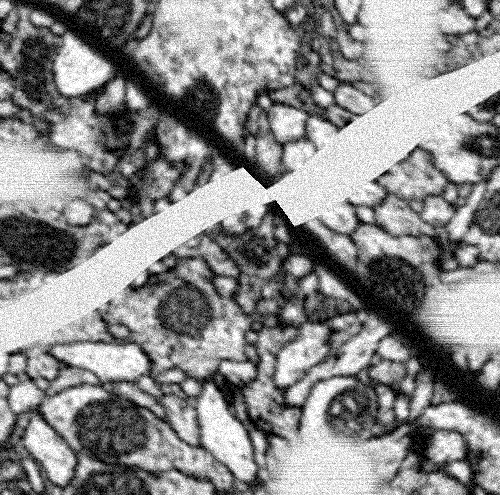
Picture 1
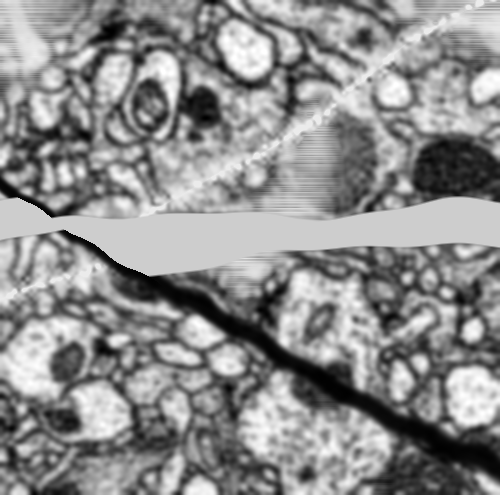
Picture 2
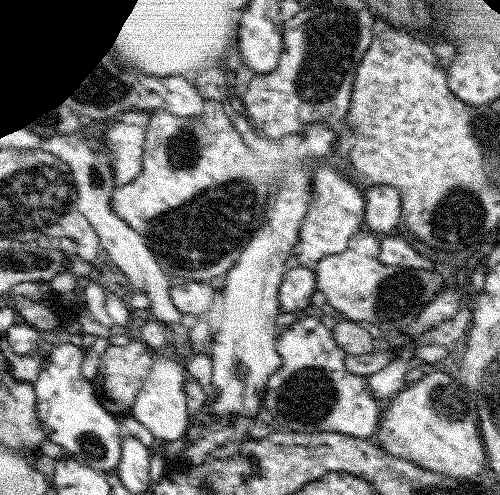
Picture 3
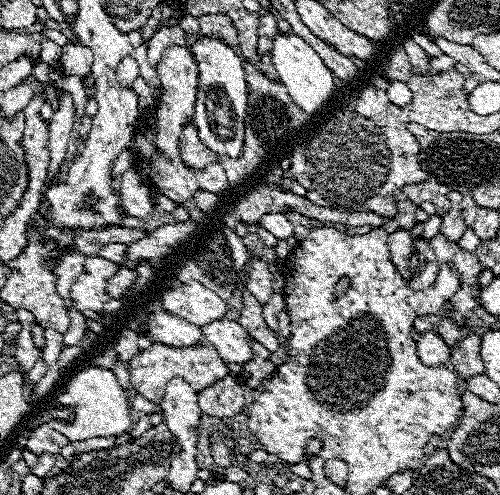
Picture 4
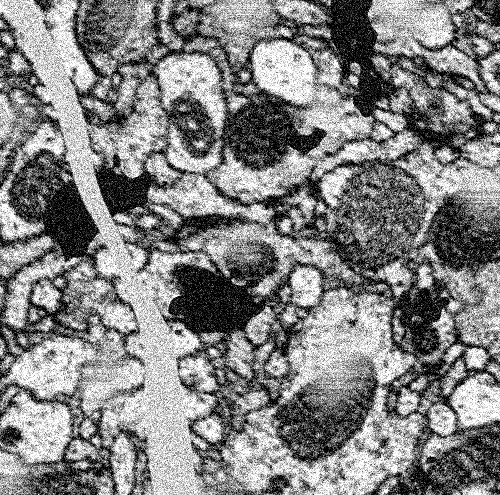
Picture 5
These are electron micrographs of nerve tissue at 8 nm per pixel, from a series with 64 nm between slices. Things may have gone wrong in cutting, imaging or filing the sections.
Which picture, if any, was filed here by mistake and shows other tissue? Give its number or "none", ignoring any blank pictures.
3

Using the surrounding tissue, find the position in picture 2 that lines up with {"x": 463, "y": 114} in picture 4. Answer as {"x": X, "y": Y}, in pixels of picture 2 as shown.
{"x": 454, "y": 112}

